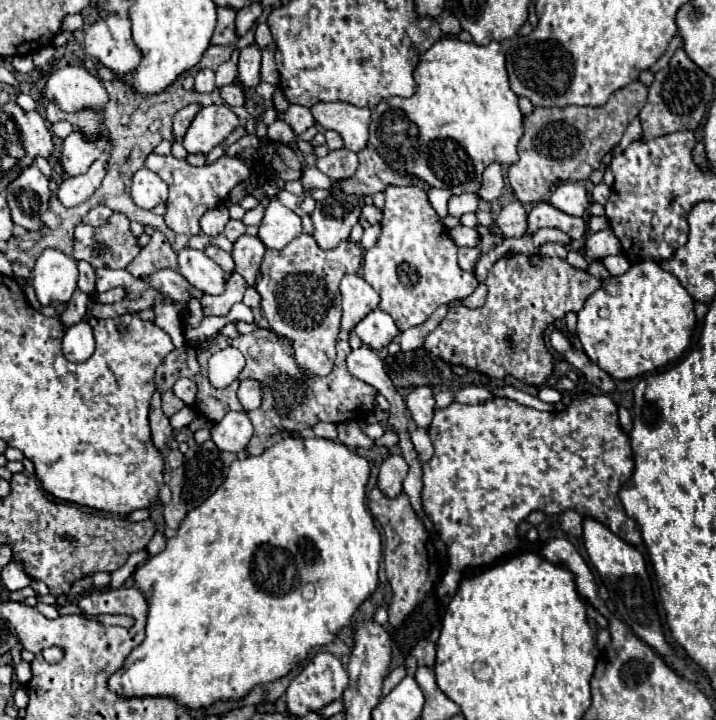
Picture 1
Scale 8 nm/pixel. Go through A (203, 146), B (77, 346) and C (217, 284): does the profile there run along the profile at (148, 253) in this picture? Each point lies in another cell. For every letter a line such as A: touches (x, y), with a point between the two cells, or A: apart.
A: apart
B: apart
C: touches (177, 261)

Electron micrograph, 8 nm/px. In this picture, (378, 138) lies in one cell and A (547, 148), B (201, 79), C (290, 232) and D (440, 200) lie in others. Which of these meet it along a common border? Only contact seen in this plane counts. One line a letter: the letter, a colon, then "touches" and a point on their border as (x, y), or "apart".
A: touches (518, 143)
B: apart
C: apart
D: touches (441, 188)

